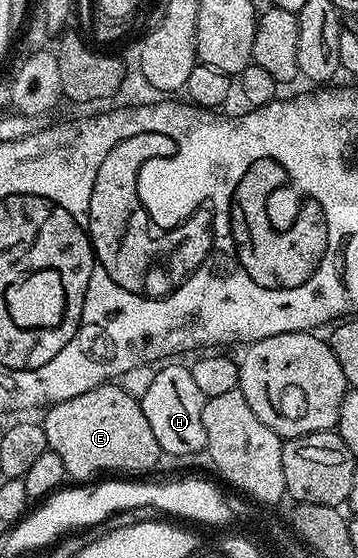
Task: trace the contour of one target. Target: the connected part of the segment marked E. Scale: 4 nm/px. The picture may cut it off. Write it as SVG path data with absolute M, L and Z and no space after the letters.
M119 383L99 384L94 390L86 390L86 394L78 394L78 398L70 398L51 405L43 416L42 423L46 430L48 451L62 458L62 466L66 466L68 476L76 479L73 481L91 481L93 479L91 476L95 472L104 472L100 474L148 472L162 459L158 438L154 438L154 430L150 430L150 422L146 422L146 414L142 414L140 401L126 394L126 390L122 390Z

